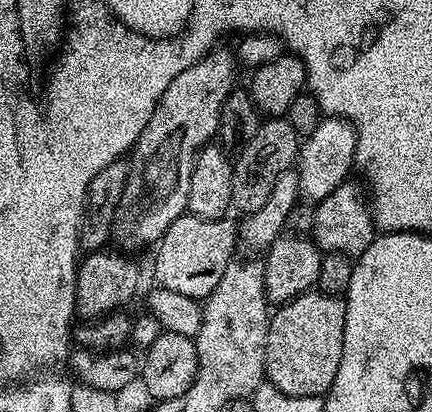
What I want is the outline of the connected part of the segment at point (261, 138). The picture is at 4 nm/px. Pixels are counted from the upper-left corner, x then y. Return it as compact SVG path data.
M284 117L261 120L254 139L250 139L234 157L232 167L232 203L241 214L247 215L263 207L278 183L282 171L293 168L300 151L302 137L296 132L290 121Z

